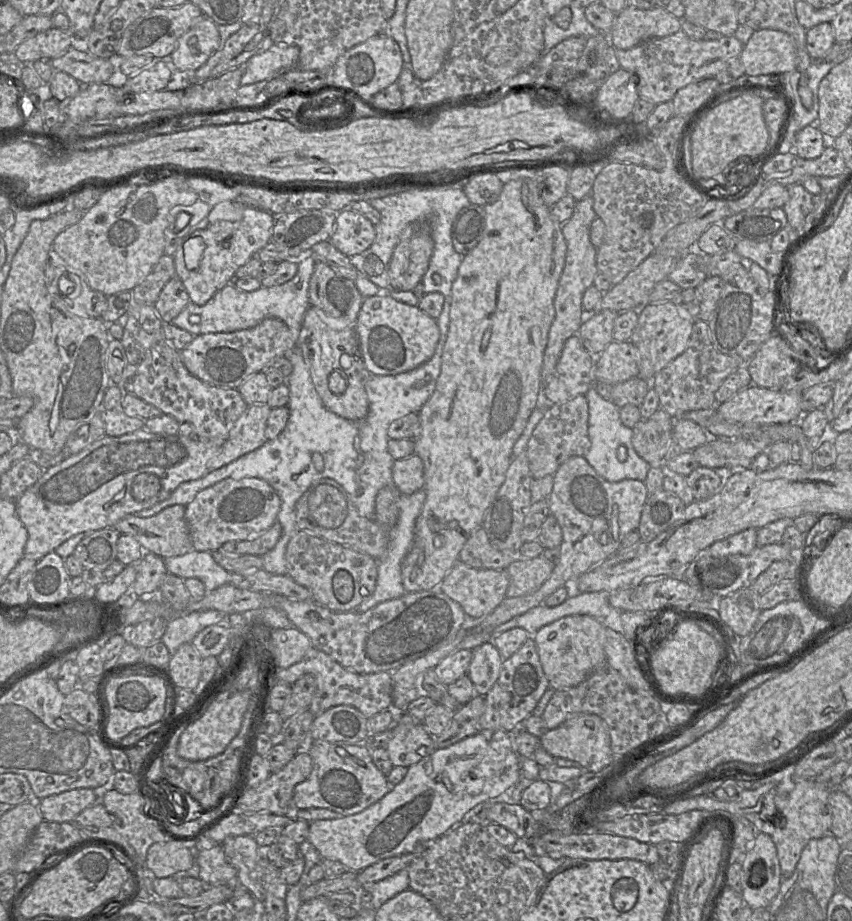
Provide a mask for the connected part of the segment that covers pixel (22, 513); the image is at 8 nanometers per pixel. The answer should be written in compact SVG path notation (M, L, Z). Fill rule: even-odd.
M267 403L249 405L226 439L201 441L180 434L153 433L142 428L122 436L104 435L79 453L67 455L61 462L45 470L39 480L16 501L18 517L28 533L24 556L40 560L77 534L114 527L123 517L166 500L181 483L202 478L256 450L267 442L265 429L271 409Z

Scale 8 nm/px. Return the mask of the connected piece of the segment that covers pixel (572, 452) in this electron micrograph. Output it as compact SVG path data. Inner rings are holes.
M579 395L561 404L553 404L534 428L525 452L533 479L553 475L559 466L575 456L584 456L590 448L588 403Z

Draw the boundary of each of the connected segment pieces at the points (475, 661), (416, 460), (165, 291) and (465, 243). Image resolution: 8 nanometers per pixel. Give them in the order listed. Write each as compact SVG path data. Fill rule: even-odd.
M486 642L473 650L467 675L473 682L476 695L486 695L496 683L503 659L495 646Z
M413 454L408 458L395 460L392 468L393 484L405 495L411 495L424 488L424 466L421 458Z
M174 276L163 287L154 308L163 322L172 322L190 303L189 294L178 276Z
M470 203L457 214L451 229L451 239L455 250L462 256L468 254L481 240L485 228L484 206Z

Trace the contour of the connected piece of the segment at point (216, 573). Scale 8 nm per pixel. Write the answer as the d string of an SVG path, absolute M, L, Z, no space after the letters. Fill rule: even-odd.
M193 550L182 556L163 559L169 574L179 576L184 580L188 578L197 578L203 582L207 592L213 591L220 586L230 583L231 573L217 564L210 552Z

